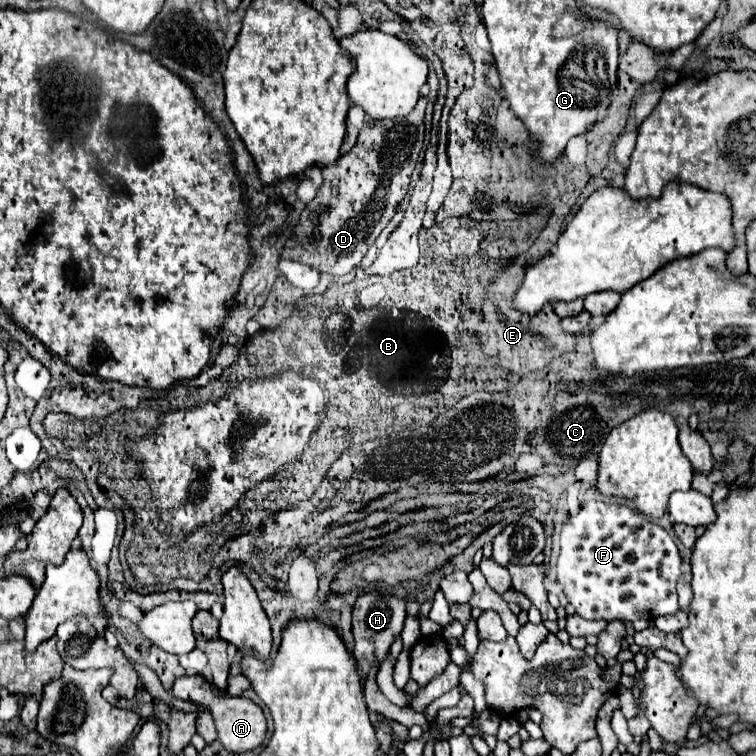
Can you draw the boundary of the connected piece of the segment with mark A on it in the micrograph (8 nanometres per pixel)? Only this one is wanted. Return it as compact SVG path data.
M211 694L205 702L211 708L219 742L231 752L247 752L261 746L267 724L261 706L245 696L221 696Z

